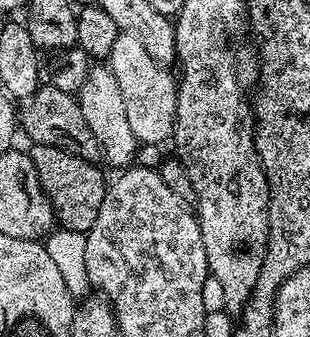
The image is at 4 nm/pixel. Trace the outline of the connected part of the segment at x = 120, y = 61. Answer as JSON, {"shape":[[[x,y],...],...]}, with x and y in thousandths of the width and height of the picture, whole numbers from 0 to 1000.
{"shape":[[[426,95],[381,98],[371,142],[358,142],[345,193],[361,208],[371,237],[384,237],[384,273],[397,273],[397,309],[410,320],[410,356],[435,392],[445,424],[506,433],[516,421],[542,424],[558,407],[558,371],[571,362],[571,249],[561,223],[545,223],[529,193],[500,181],[487,154],[461,142],[461,119]]]}

